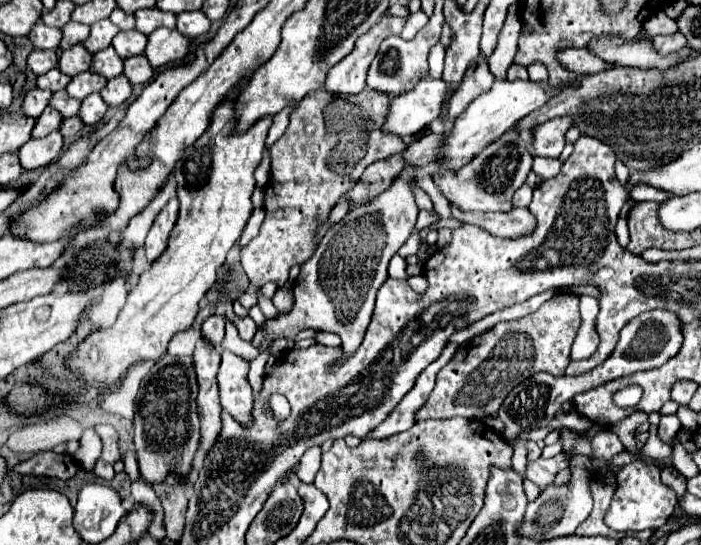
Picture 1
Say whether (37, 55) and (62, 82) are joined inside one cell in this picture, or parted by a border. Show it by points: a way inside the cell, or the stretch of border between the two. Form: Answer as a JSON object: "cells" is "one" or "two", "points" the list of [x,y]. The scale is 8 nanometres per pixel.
{"cells":"two","points":[[37,77],[47,74],[50,70],[53,70],[57,67]]}

